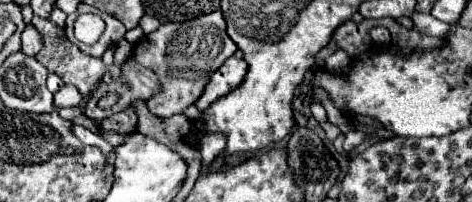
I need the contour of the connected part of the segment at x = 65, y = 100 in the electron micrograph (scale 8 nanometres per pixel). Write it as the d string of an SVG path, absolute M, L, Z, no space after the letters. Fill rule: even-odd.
M62 85L54 93L54 105L56 107L80 107L80 109L84 109L90 99L92 99L92 95L82 97L82 93L74 85Z

